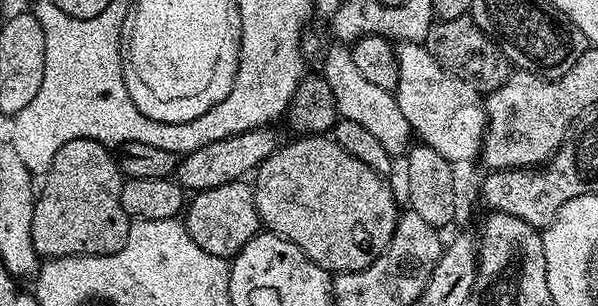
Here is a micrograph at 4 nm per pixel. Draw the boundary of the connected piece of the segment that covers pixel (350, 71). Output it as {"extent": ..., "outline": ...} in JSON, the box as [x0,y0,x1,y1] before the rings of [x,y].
{"extent":[322,43,414,159],"outline":[[[332,43],[325,51],[322,76],[334,95],[336,112],[341,118],[354,119],[354,123],[362,123],[362,127],[366,127],[366,131],[371,131],[377,137],[378,143],[386,147],[392,158],[400,159],[407,154],[414,134],[410,123],[406,123],[406,115],[402,115],[402,107],[398,107],[395,92],[377,87],[375,83],[365,79],[358,72],[351,48],[347,44]]]}

